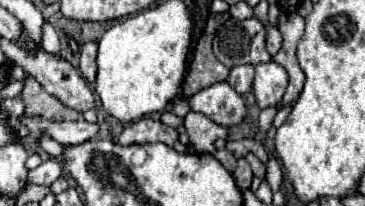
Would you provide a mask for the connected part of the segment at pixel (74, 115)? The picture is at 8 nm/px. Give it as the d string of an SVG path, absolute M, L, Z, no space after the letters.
M25 77L25 87L21 93L21 99L25 103L27 117L43 117L43 119L51 119L51 121L81 119L79 111L65 107L57 97L45 93L43 87L33 77Z

